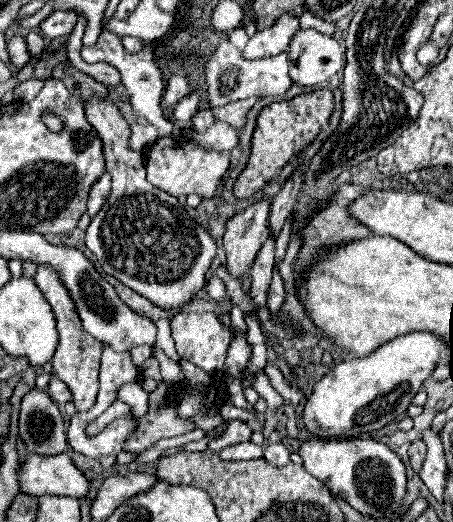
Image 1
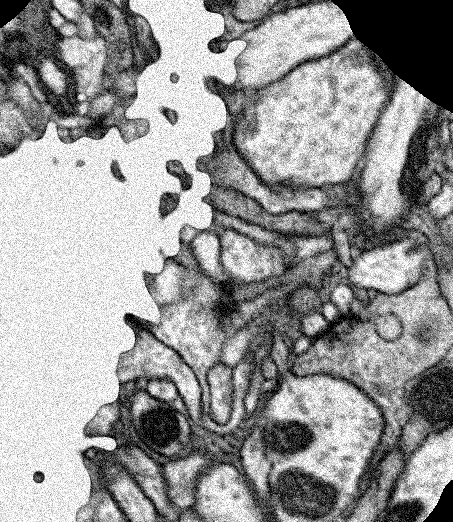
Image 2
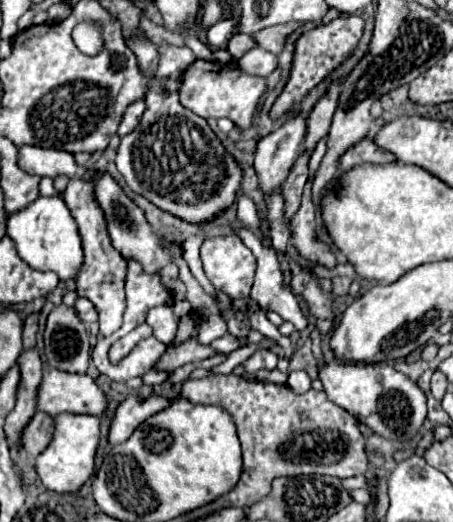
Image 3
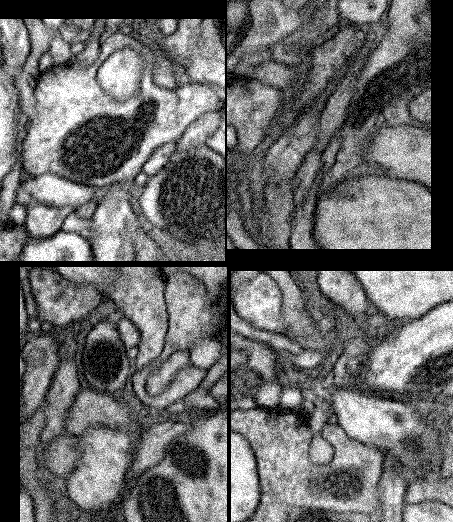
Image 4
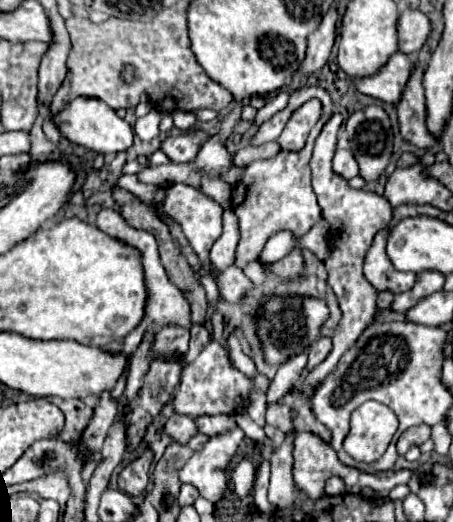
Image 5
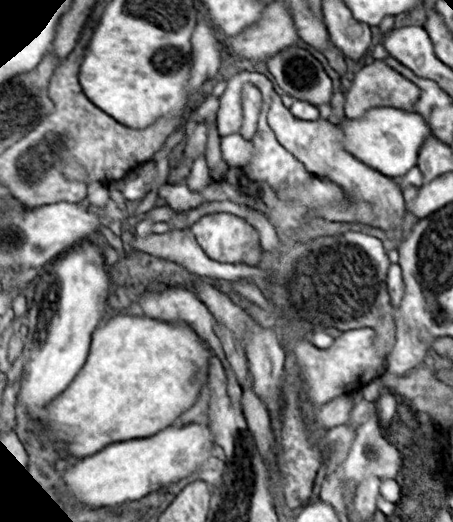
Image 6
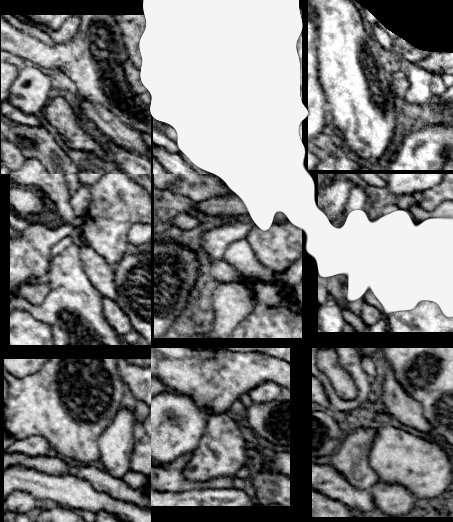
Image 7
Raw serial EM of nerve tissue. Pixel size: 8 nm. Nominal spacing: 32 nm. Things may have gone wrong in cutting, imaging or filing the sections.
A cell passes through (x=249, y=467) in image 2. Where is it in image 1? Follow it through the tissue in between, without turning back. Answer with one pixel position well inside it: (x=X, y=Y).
(x=118, y=489)

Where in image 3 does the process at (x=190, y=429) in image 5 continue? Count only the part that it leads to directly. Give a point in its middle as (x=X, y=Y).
(x=257, y=62)

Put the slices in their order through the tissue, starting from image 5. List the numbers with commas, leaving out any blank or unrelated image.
5, 2, 7, 4, 6, 3, 1

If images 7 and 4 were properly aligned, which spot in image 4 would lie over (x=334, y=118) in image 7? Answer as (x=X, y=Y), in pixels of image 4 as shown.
(x=404, y=327)

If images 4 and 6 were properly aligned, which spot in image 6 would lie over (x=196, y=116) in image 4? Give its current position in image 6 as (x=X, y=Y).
(x=395, y=341)

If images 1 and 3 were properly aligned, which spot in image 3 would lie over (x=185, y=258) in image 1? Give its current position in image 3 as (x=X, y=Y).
(x=215, y=181)

